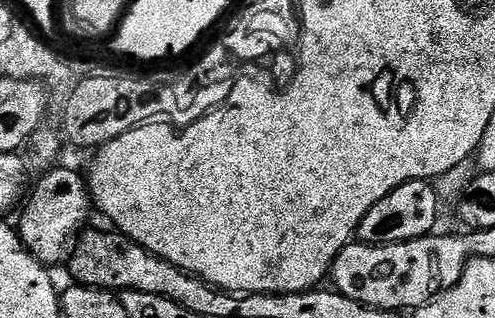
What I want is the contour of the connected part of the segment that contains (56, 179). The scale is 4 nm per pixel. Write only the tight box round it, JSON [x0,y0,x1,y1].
[16,168,92,266]

